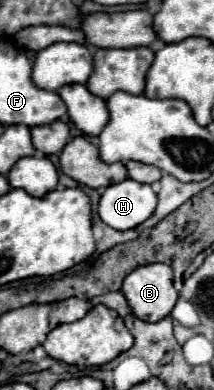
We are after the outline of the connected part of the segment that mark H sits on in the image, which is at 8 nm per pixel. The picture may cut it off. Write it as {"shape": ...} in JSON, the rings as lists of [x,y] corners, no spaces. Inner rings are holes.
{"shape":[[[130,178],[110,184],[98,204],[98,214],[104,224],[114,230],[130,230],[152,216],[156,194],[150,184],[140,184]]]}

